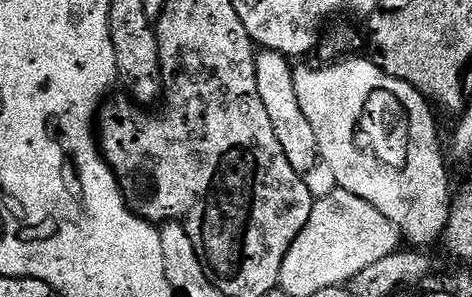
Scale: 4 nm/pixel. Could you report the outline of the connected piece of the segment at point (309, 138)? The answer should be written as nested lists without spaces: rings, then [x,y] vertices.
[[[257,52],[258,95],[262,95],[262,103],[266,103],[266,112],[270,114],[270,123],[274,123],[274,135],[278,135],[278,143],[282,143],[282,151],[286,151],[286,159],[290,159],[290,167],[294,167],[294,171],[298,171],[298,175],[304,178],[306,187],[312,192],[313,198],[322,198],[330,195],[338,186],[334,179],[334,171],[330,171],[330,167],[320,159],[320,148],[318,147],[318,139],[314,135],[314,127],[310,127],[310,119],[306,119],[306,115],[302,115],[302,107],[298,105],[298,95],[294,91],[294,79],[292,78],[294,69],[293,66],[288,65],[291,65],[289,58],[283,57],[280,53]]]

